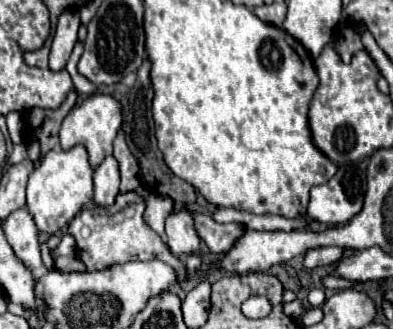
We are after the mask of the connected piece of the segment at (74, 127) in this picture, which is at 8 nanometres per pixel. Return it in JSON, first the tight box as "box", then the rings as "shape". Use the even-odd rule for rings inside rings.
{"box":[59,93,123,167],"shape":[[[105,93],[87,95],[63,119],[61,131],[59,131],[61,147],[63,149],[71,149],[77,143],[85,145],[87,151],[89,151],[91,167],[97,167],[107,155],[111,155],[111,151],[113,151],[113,139],[117,137],[117,133],[121,129],[121,123],[123,123],[123,107],[121,107],[121,103],[115,97],[105,95]]]}

